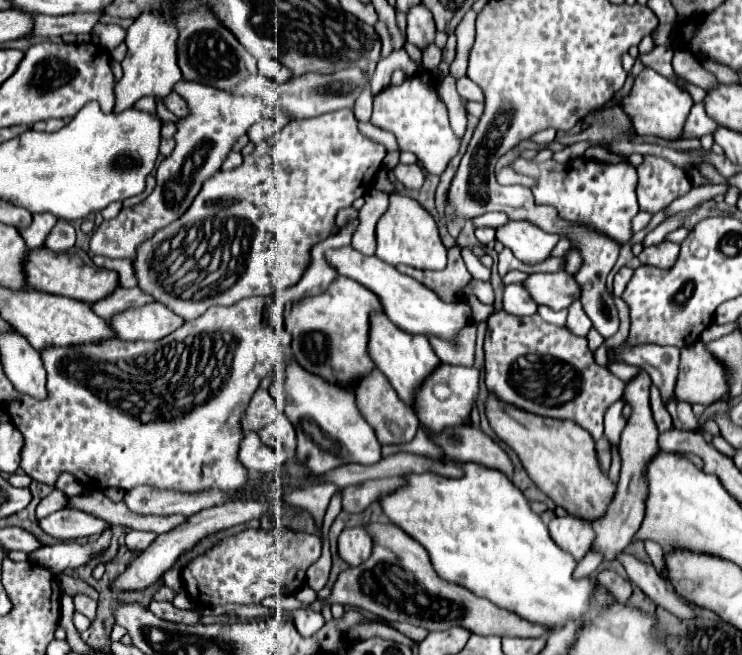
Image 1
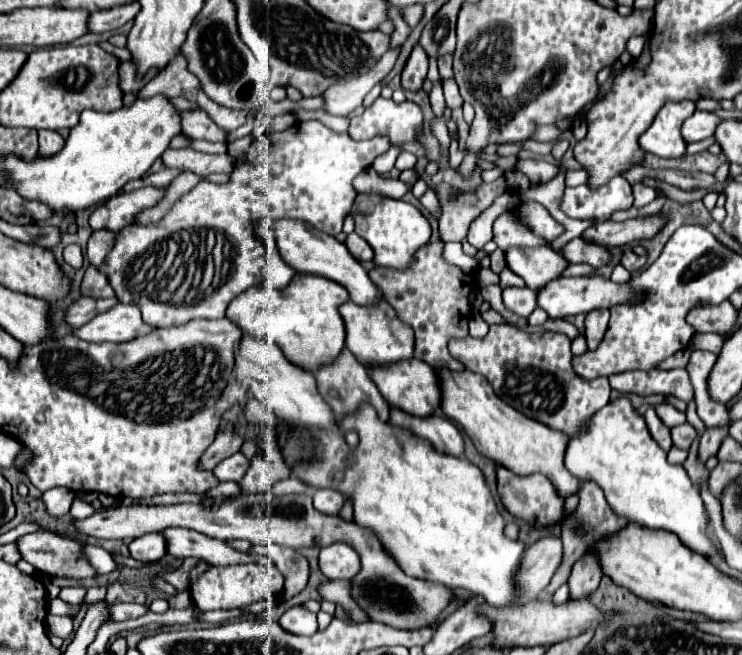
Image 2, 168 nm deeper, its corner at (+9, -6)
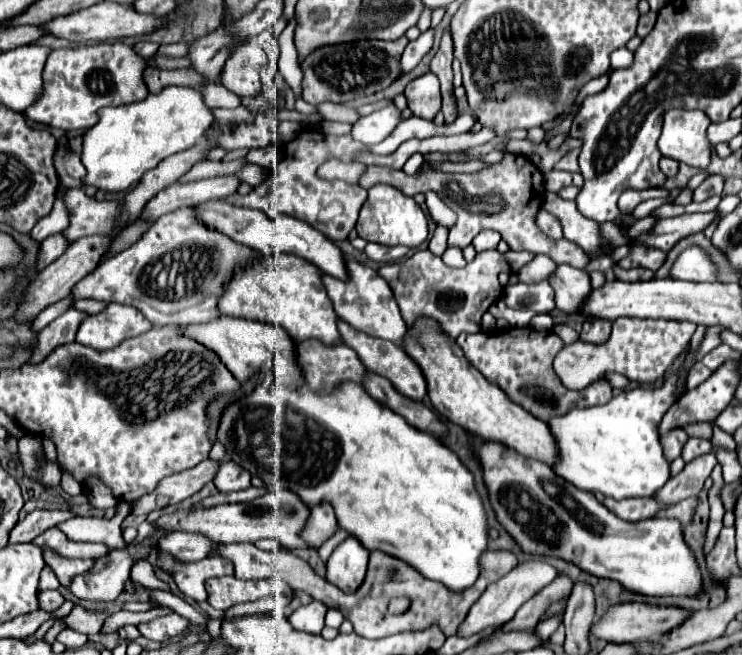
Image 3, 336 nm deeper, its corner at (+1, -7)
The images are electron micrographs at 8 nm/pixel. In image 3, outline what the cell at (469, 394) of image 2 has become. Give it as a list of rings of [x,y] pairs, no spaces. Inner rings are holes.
[[[419,319],[415,327],[411,327],[411,331],[407,333],[405,351],[421,367],[427,379],[427,393],[431,393],[433,407],[451,423],[457,423],[459,427],[473,433],[475,437],[481,437],[483,441],[503,443],[529,459],[547,463],[551,467],[559,465],[561,455],[559,455],[559,447],[555,443],[555,437],[549,425],[535,419],[529,411],[513,403],[505,395],[505,391],[489,383],[463,357],[463,351],[459,349],[459,345],[447,335],[443,335],[443,331],[437,327],[435,321]]]

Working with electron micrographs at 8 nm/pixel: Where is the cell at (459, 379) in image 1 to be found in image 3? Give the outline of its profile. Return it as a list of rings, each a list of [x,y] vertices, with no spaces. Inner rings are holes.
[[[339,321],[339,331],[341,331],[343,343],[345,343],[347,347],[351,347],[351,349],[359,355],[359,359],[361,359],[361,363],[367,367],[367,371],[377,373],[377,375],[389,379],[401,395],[405,395],[405,397],[409,397],[409,399],[413,399],[413,401],[423,401],[423,399],[427,397],[427,381],[425,381],[425,377],[421,375],[423,371],[419,369],[419,365],[417,365],[401,347],[395,347],[393,343],[387,343],[387,341],[373,339],[373,337],[369,337],[369,335],[363,335],[363,333],[347,327],[347,323],[343,323],[343,321]]]

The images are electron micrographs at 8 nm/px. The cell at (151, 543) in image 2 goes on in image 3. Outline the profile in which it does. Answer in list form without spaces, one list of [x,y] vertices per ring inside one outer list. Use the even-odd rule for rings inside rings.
[[[175,531],[159,539],[159,549],[167,551],[179,561],[199,561],[211,553],[213,541],[199,533],[185,533],[185,531]]]

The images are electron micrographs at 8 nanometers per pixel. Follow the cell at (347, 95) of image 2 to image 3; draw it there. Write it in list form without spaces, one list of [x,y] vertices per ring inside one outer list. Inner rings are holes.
[[[433,29],[421,33],[419,39],[409,41],[409,45],[401,55],[401,71],[409,73],[411,69],[415,69],[417,63],[423,59],[423,55],[431,49],[431,45],[433,45]]]

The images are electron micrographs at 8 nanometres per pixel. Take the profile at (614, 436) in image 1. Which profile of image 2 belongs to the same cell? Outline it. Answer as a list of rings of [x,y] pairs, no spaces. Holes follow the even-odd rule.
[[[621,396],[609,402],[599,410],[599,414],[593,414],[583,432],[569,438],[565,468],[579,482],[591,480],[603,488],[607,502],[617,510],[617,514],[653,530],[675,532],[693,552],[711,560],[717,558],[717,550],[705,532],[705,506],[697,488],[691,484],[681,464],[667,462],[667,454],[651,438],[645,418],[637,414],[629,398]]]

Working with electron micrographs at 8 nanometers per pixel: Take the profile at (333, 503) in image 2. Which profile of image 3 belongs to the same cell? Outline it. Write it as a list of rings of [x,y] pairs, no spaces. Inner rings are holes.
[[[317,503],[311,507],[311,519],[303,531],[303,539],[307,539],[311,549],[319,549],[323,541],[327,541],[337,531],[337,519],[331,503]]]

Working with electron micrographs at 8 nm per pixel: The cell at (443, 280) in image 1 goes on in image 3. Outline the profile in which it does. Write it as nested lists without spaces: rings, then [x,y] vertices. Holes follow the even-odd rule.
[[[425,249],[425,251],[415,251],[405,261],[383,265],[379,269],[379,275],[389,283],[395,301],[401,309],[401,315],[409,327],[413,327],[417,319],[427,317],[437,321],[447,337],[457,339],[459,333],[481,331],[483,313],[491,307],[491,303],[495,303],[501,297],[503,291],[497,275],[501,271],[517,273],[517,269],[529,263],[533,257],[535,255],[529,251],[509,251],[509,255],[503,255],[491,249],[491,251],[477,253],[475,259],[463,269],[451,269],[441,261],[441,257]],[[493,287],[499,287],[499,293],[495,293]]]

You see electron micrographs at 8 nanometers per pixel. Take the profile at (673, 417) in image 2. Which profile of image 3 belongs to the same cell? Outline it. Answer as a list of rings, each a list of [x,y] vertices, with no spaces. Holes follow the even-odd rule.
[[[689,423],[689,425],[683,425],[683,431],[685,431],[687,435],[705,437],[705,439],[711,439],[711,435],[713,435],[711,423]]]

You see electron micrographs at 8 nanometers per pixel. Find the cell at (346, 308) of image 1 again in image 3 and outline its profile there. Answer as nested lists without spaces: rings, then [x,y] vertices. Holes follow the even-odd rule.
[[[277,255],[273,259],[263,257],[259,263],[245,267],[229,281],[227,291],[219,299],[219,309],[229,317],[279,325],[295,343],[317,339],[325,345],[335,345],[341,341],[337,329],[339,317],[335,315],[333,303],[323,287],[323,273],[313,263],[295,255]]]

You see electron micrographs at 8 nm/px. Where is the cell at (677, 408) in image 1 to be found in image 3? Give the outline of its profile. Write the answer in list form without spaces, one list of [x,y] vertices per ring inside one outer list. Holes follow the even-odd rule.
[[[689,437],[687,439],[687,443],[685,443],[685,447],[683,447],[683,459],[685,459],[685,463],[689,463],[691,459],[695,459],[695,457],[699,457],[699,455],[705,455],[705,453],[709,453],[711,451],[711,443],[707,441],[707,439],[699,439],[699,437]]]

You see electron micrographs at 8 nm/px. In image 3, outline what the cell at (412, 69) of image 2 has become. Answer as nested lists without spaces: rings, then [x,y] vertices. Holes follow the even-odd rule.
[[[431,71],[413,79],[405,87],[405,97],[407,97],[407,105],[413,111],[413,115],[423,117],[423,119],[433,119],[437,111],[441,109],[439,79],[435,79]]]

